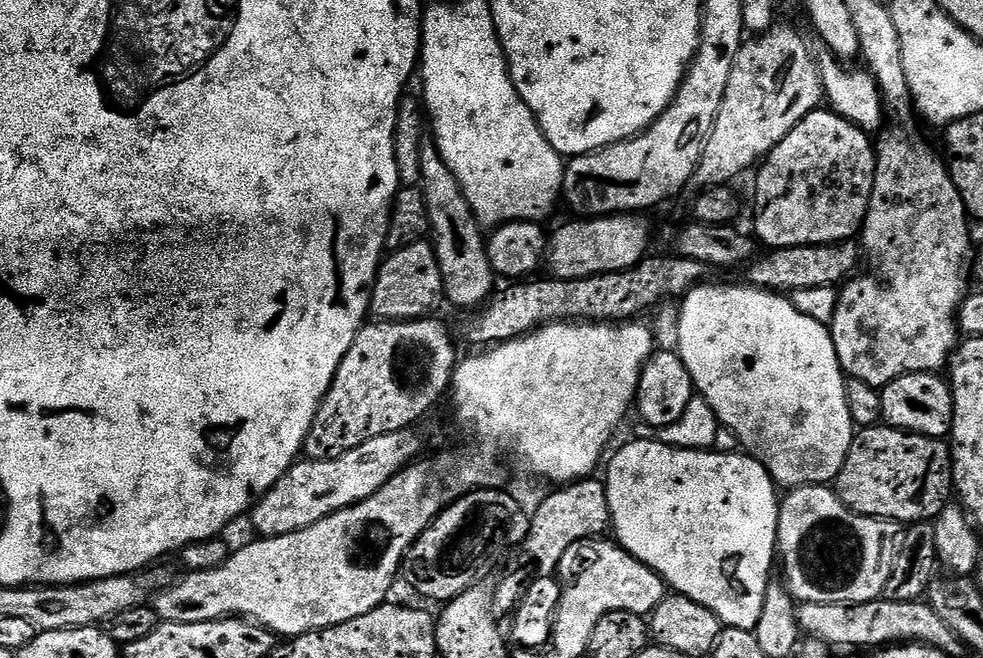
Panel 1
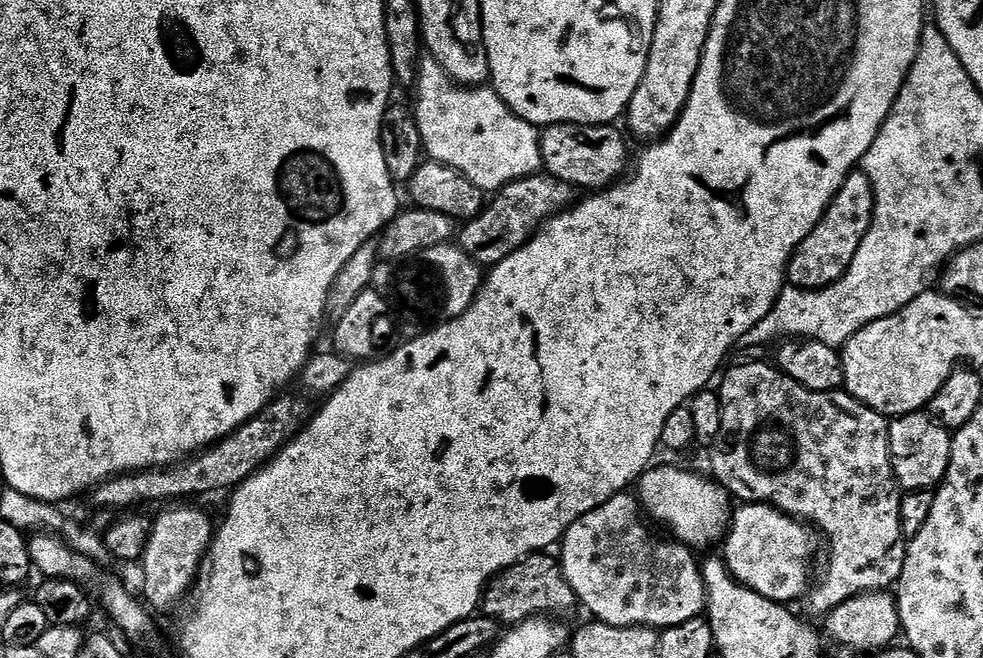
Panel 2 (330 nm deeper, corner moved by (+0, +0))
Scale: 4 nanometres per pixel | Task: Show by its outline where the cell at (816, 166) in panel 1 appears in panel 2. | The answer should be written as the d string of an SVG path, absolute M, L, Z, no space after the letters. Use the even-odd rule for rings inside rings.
M863 170L851 172L818 226L814 226L814 230L810 230L796 248L792 261L788 263L787 283L793 288L819 290L841 280L854 262L854 254L858 254L862 238L866 238L870 230L875 205L874 186L870 178Z

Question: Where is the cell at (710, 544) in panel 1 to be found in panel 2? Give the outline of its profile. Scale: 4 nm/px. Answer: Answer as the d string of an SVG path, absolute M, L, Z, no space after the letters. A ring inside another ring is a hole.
M649 467L638 481L638 499L643 511L653 521L656 519L669 524L673 532L671 535L693 550L701 550L707 544L719 545L725 539L734 511L734 504L727 490L707 475L699 476L684 468L656 467Z

